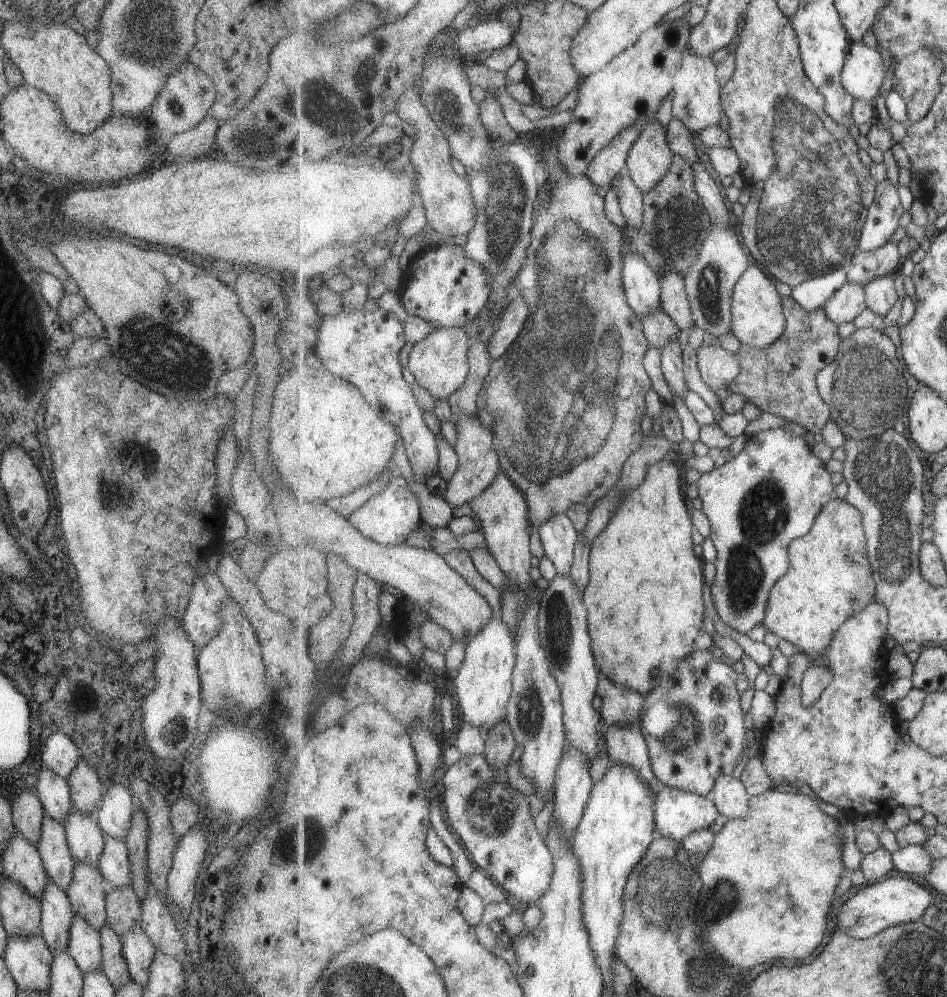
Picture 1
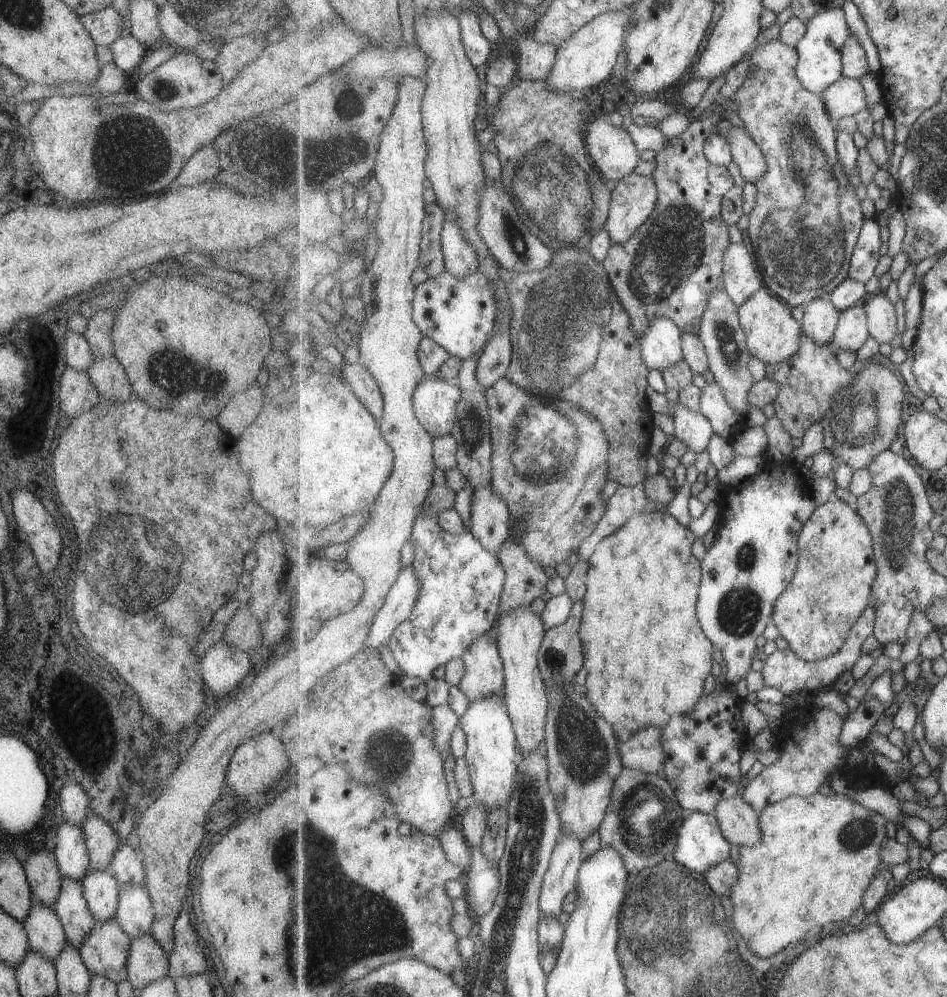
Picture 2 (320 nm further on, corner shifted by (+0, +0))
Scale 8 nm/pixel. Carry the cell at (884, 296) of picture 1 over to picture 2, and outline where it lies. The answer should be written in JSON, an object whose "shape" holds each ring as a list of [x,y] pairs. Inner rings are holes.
{"shape":[[[880,292],[867,295],[864,305],[868,314],[868,329],[880,343],[893,342],[897,336],[895,304]]]}

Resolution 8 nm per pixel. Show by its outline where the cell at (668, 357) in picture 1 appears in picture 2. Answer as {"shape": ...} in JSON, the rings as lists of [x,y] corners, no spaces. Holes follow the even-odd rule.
{"shape":[[[681,402],[675,406],[674,437],[682,441],[687,450],[697,454],[707,451],[714,435],[711,421],[701,412],[695,412]]]}

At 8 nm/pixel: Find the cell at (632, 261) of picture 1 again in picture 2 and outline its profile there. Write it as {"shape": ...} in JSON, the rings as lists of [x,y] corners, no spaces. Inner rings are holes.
{"shape":[[[659,317],[646,330],[642,342],[642,355],[651,369],[675,366],[684,359],[683,332],[670,318]]]}

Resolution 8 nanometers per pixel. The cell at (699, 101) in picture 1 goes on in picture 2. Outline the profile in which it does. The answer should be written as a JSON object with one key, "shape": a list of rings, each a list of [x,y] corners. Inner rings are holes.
{"shape":[[[734,127],[734,130],[725,136],[731,143],[734,162],[741,170],[741,176],[745,182],[757,185],[768,172],[768,162],[762,148],[741,128]]]}

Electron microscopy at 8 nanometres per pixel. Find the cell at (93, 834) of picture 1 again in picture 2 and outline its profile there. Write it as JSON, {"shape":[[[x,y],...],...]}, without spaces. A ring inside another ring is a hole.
{"shape":[[[109,870],[91,871],[80,882],[83,898],[95,921],[113,919],[118,905],[119,884]]]}

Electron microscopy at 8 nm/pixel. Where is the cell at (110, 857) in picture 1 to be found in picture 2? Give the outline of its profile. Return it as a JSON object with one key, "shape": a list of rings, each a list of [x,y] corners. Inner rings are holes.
{"shape":[[[119,885],[116,923],[130,938],[147,934],[154,919],[154,910],[145,885]]]}

